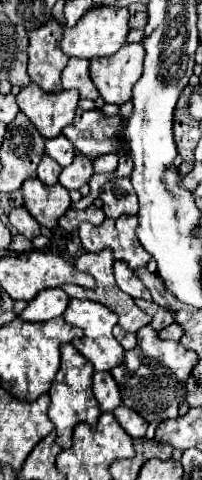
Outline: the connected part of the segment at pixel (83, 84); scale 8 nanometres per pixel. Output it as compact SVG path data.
M70 57L66 69L62 71L62 85L64 89L78 89L80 97L96 101L100 97L98 89L94 87L90 79L90 61L88 59L78 59Z

